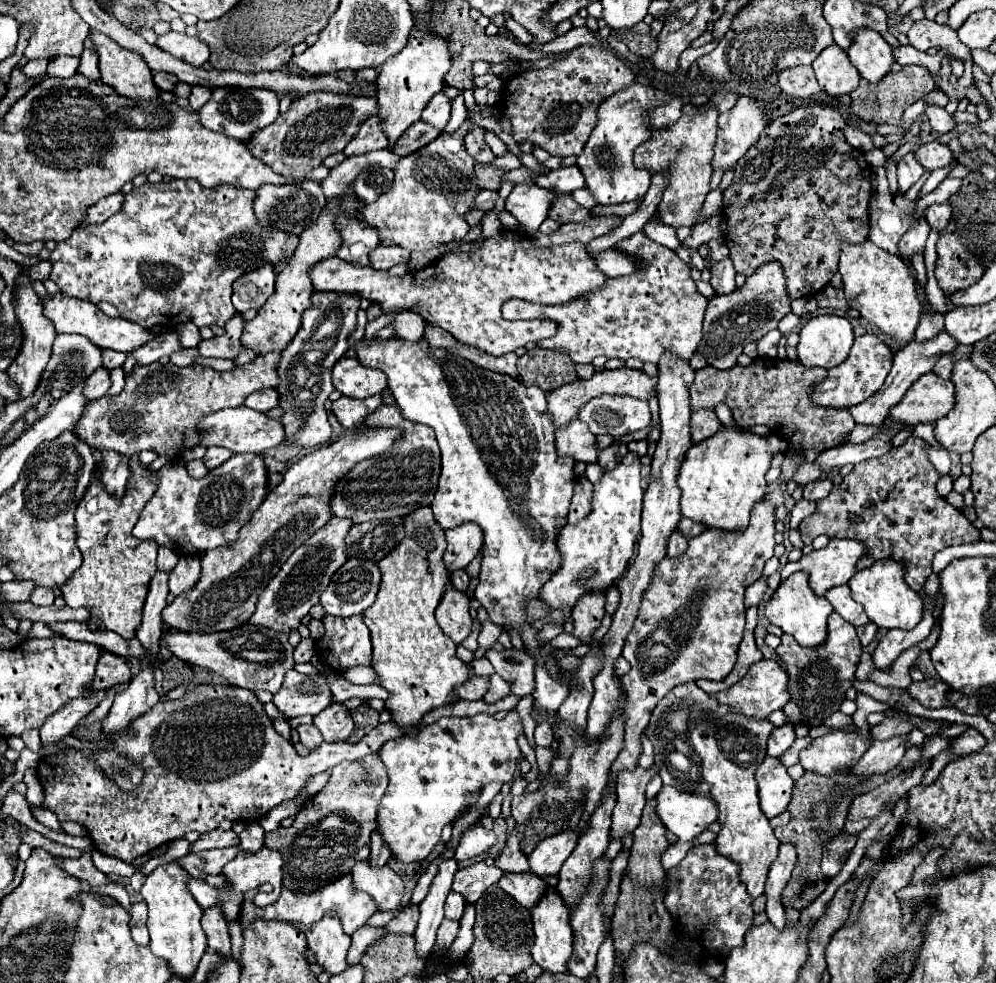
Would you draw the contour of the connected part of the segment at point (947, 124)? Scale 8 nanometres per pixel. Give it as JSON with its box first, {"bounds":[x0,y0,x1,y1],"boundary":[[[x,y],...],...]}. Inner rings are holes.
{"bounds":[925,105,955,133],"boundary":[[[929,105],[925,115],[929,117],[929,125],[933,127],[933,131],[937,133],[949,133],[953,127],[955,127],[955,119],[943,109],[943,107],[937,107],[937,105]]]}

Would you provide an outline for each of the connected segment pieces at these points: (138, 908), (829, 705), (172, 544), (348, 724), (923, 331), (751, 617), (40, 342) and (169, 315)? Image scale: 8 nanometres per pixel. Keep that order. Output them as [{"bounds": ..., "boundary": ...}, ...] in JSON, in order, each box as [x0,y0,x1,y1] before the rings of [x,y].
[{"bounds":[131,903,149,945],"boundary":[[[135,903],[133,913],[131,913],[131,935],[135,943],[147,945],[149,935],[147,935],[147,903]]]},{"bounds":[775,613,863,727],"boundary":[[[833,613],[829,617],[825,643],[821,643],[815,649],[805,649],[791,635],[784,633],[781,637],[781,645],[775,649],[775,653],[785,663],[789,675],[791,699],[787,707],[783,707],[787,723],[817,727],[823,725],[821,719],[827,719],[829,715],[837,713],[841,703],[845,701],[847,689],[853,687],[855,669],[863,649],[855,633],[855,627],[847,623],[843,617],[839,617],[837,613]]]},{"bounds":[133,455,267,557],"boundary":[[[233,455],[217,469],[209,471],[203,479],[191,479],[181,461],[171,461],[159,469],[159,487],[155,495],[149,499],[149,503],[145,505],[133,529],[133,535],[141,541],[151,539],[159,545],[165,545],[181,557],[201,555],[209,549],[233,543],[237,539],[239,529],[251,519],[253,511],[263,503],[265,491],[267,491],[267,469],[261,455]]]},{"bounds":[313,703,353,743],"boundary":[[[337,703],[323,709],[313,719],[313,723],[321,731],[323,739],[329,741],[329,743],[347,741],[347,737],[353,733],[353,719],[351,719],[349,711],[343,705],[337,705]]]},{"bounds":[915,299,943,343],"boundary":[[[925,299],[925,311],[923,311],[923,317],[919,321],[919,327],[915,329],[915,341],[919,341],[919,343],[929,341],[929,339],[937,337],[941,331],[943,331],[943,317],[941,315],[931,315],[929,303]]]},{"bounds":[737,607,763,675],"boundary":[[[757,607],[747,609],[747,625],[745,625],[745,633],[743,633],[743,641],[739,645],[739,661],[737,661],[737,671],[741,671],[741,675],[747,673],[747,669],[761,661],[763,655],[755,645],[755,637],[753,637],[753,629],[757,625]]]},{"bounds":[7,273,57,399],"boundary":[[[19,273],[15,283],[17,283],[17,299],[13,301],[13,307],[15,307],[17,319],[21,323],[21,327],[23,327],[25,341],[23,341],[23,347],[21,347],[17,359],[7,369],[7,375],[19,385],[21,399],[27,399],[27,397],[31,397],[31,393],[35,393],[35,389],[39,385],[39,379],[41,379],[41,375],[45,371],[45,365],[49,363],[51,347],[53,347],[53,341],[55,341],[57,333],[55,333],[53,323],[43,315],[43,305],[39,301],[37,293],[33,291],[33,285],[31,285],[31,279],[27,277],[27,273]]]},{"bounds":[49,179,299,329],"boundary":[[[173,179],[173,181],[161,181],[161,183],[145,183],[141,187],[133,187],[133,191],[129,195],[125,195],[125,203],[121,207],[119,213],[115,213],[111,219],[99,223],[99,225],[79,225],[69,239],[59,241],[57,247],[53,249],[53,253],[49,255],[51,261],[51,275],[49,279],[53,279],[63,293],[77,297],[77,299],[85,299],[91,303],[99,303],[99,301],[107,301],[111,305],[115,305],[119,309],[119,315],[127,321],[133,321],[145,329],[153,327],[153,325],[179,325],[179,323],[193,323],[199,329],[205,325],[219,325],[225,327],[225,323],[229,319],[233,319],[233,315],[237,313],[233,303],[231,303],[231,285],[237,277],[255,271],[263,265],[275,265],[279,263],[279,259],[283,259],[283,255],[293,255],[299,237],[297,235],[287,235],[287,231],[275,231],[275,227],[259,227],[259,221],[255,219],[253,213],[253,199],[255,199],[255,191],[247,191],[241,187],[231,187],[231,185],[219,185],[219,187],[211,187],[205,189],[201,187],[195,179]]]}]

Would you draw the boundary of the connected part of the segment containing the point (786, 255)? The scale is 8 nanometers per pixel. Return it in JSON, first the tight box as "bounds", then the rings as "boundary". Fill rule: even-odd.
{"bounds":[723,105,871,299],"boundary":[[[811,105],[811,107],[799,107],[783,117],[777,117],[771,127],[767,127],[767,131],[763,133],[763,139],[759,139],[759,143],[755,143],[755,147],[751,147],[751,151],[747,151],[747,155],[743,155],[743,159],[739,159],[739,163],[735,165],[735,179],[733,183],[725,189],[723,193],[723,217],[729,223],[729,231],[725,235],[727,247],[729,247],[729,255],[733,259],[735,271],[747,275],[753,275],[755,269],[767,261],[779,261],[783,265],[785,277],[787,277],[787,291],[791,299],[799,299],[799,297],[813,297],[817,295],[823,287],[827,287],[831,283],[831,277],[837,273],[837,263],[839,263],[839,251],[843,243],[863,243],[865,237],[869,235],[869,199],[871,199],[871,165],[865,161],[863,151],[851,147],[845,137],[843,137],[843,129],[845,129],[845,121],[841,117],[841,113],[837,109],[831,107],[823,107],[823,105]]]}

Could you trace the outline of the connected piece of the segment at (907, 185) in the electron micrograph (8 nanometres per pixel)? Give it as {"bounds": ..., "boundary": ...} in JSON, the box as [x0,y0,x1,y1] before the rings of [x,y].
{"bounds":[897,153,923,191],"boundary":[[[907,153],[899,163],[897,163],[897,177],[899,177],[899,191],[909,191],[923,175],[923,167],[917,163],[913,153]]]}

